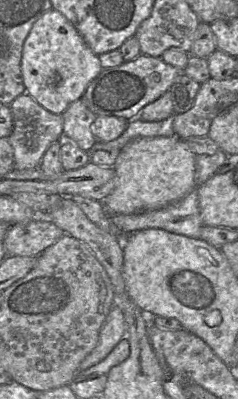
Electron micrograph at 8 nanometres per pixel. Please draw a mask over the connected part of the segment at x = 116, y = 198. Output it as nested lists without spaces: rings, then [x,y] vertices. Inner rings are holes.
[[[141,137],[129,142],[117,155],[113,166],[115,186],[103,200],[110,215],[137,214],[162,209],[175,203],[196,189],[194,154],[183,139],[169,137]]]

